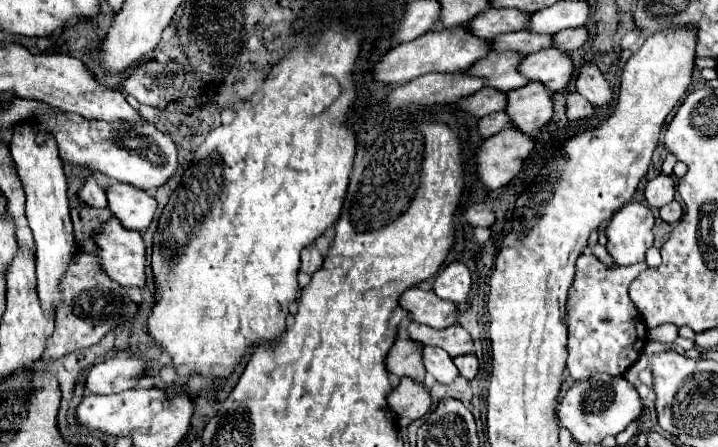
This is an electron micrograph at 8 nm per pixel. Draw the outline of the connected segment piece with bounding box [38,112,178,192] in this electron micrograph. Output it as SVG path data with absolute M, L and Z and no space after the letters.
M58 112L52 116L38 116L38 124L42 130L54 134L64 162L88 166L90 170L98 170L118 182L132 184L146 192L166 184L178 168L176 144L168 134L148 122L140 126L108 126L106 122L88 122L78 114Z

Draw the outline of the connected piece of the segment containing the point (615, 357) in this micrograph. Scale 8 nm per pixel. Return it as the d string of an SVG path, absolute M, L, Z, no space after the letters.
M582 254L576 262L576 282L572 286L572 294L568 300L568 360L566 370L574 380L588 380L596 372L606 372L612 376L622 376L642 354L646 346L646 324L640 318L638 308L632 304L628 296L630 282L648 268L646 262L630 264L630 266L606 266L592 254Z

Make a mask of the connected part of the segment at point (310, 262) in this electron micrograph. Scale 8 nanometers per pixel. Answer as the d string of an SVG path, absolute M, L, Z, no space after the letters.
M314 244L306 246L302 250L302 266L300 266L300 272L306 272L306 274L314 274L322 268L322 262L324 262L324 256L318 252L318 248Z

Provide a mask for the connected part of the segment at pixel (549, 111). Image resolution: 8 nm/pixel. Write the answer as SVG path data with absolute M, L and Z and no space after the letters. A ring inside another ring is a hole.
M528 82L526 86L508 92L506 112L518 130L534 134L554 116L552 94L548 88L544 88L542 82Z

